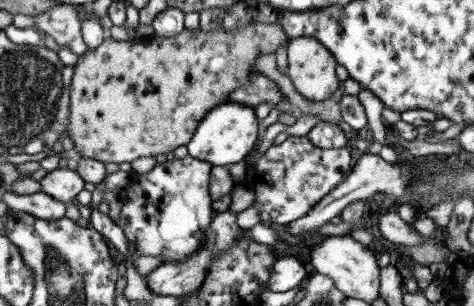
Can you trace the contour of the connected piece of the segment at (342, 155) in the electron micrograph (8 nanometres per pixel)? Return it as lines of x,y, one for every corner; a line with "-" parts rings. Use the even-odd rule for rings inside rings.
288,136
281,144
269,147
256,164
250,165
246,183
256,193
254,207
260,213
261,223
267,226
271,223
285,225
308,214
324,196
345,180
352,169
350,163
352,157
346,147
320,149
307,136

